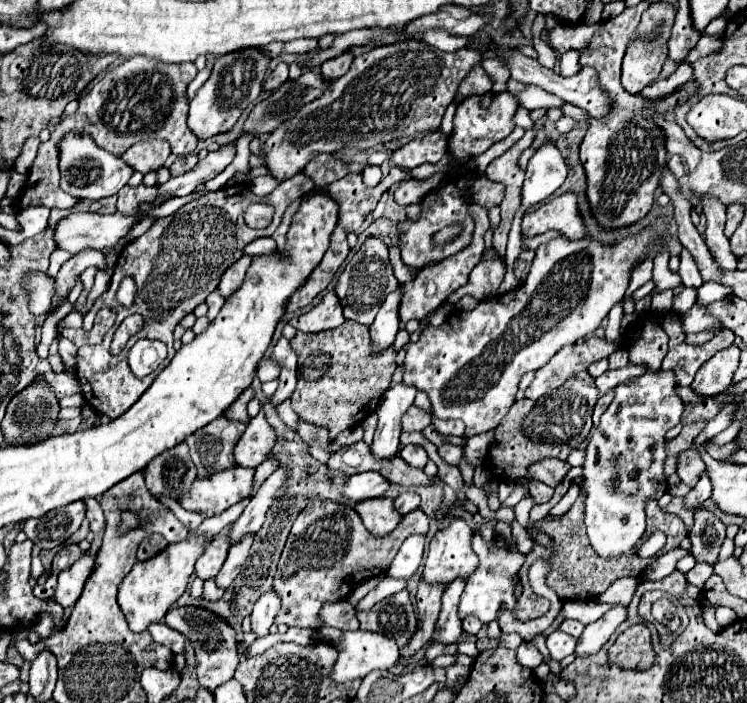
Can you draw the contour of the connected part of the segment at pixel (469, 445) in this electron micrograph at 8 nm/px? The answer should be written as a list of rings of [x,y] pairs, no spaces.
[[[494,429],[468,438],[464,447],[464,457],[467,462],[475,467],[481,465],[486,455],[488,456],[488,449],[493,439]]]

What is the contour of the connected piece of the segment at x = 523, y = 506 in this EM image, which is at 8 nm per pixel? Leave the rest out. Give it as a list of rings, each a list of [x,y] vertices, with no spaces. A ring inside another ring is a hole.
[[[526,497],[526,499],[522,499],[516,507],[514,507],[514,513],[516,513],[516,521],[524,527],[524,529],[528,529],[528,527],[532,527],[534,523],[528,519],[528,513],[530,513],[530,509],[532,509],[532,505],[534,505],[534,501],[532,501],[532,497]]]

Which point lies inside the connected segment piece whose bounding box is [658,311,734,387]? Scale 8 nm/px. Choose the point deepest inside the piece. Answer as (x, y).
(683, 359)

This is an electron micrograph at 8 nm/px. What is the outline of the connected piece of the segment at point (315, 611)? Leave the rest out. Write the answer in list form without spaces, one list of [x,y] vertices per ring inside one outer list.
[[[312,499],[294,521],[278,563],[274,591],[282,599],[282,607],[274,623],[284,623],[288,627],[308,627],[312,631],[320,629],[322,605],[344,601],[356,585],[384,573],[404,539],[414,533],[426,535],[426,531],[428,517],[420,509],[414,509],[402,517],[400,525],[390,535],[374,537],[368,533],[360,515],[350,505]]]

